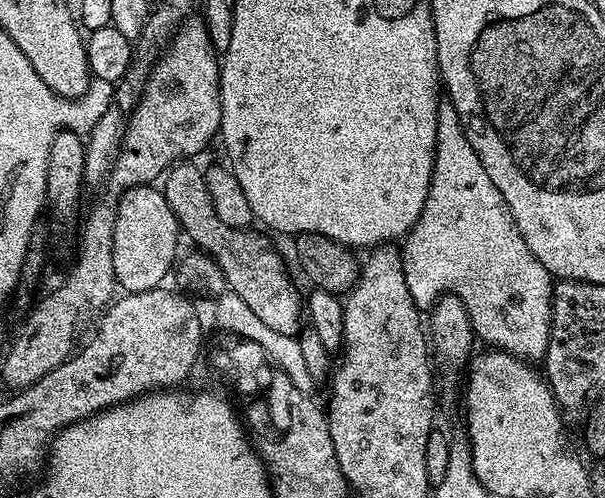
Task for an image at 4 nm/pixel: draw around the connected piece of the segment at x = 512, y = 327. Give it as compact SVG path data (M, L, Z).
M448 100L438 103L436 152L428 196L421 216L401 243L400 253L404 280L419 311L429 311L441 295L452 293L464 304L475 335L481 341L483 338L487 347L505 350L523 360L545 359L550 339L550 305L554 299L552 275L540 260L536 260L536 256L532 256L532 248L524 244L524 236L520 236L512 212L504 196L500 196L500 188L496 188L492 176L484 172L480 156L476 156L472 144L468 144L460 116Z

